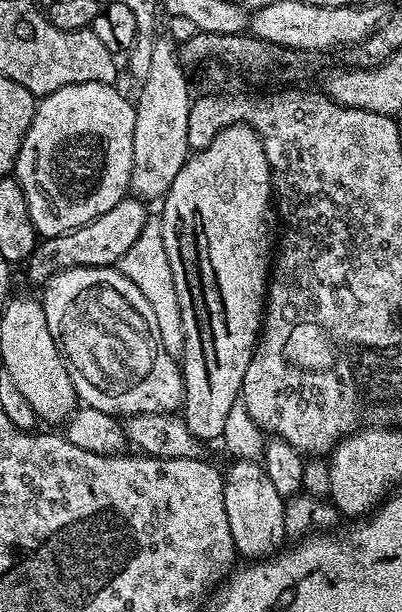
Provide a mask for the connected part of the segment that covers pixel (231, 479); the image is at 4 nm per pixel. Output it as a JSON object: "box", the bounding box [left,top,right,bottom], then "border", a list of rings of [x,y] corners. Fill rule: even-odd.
{"box":[223,459,286,558],"border":[[[234,459],[233,465],[224,469],[223,506],[227,506],[227,522],[231,526],[231,538],[238,553],[245,558],[268,558],[280,551],[286,543],[286,497],[275,490],[264,467],[255,460]]]}

